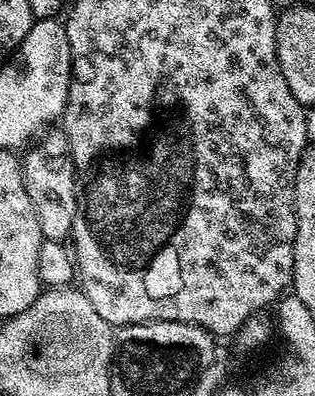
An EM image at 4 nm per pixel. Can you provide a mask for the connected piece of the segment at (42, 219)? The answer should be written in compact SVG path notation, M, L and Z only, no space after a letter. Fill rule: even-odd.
M48 130L34 145L26 148L27 156L25 154L22 156L21 166L23 168L23 184L29 193L33 213L37 213L37 225L41 229L43 238L63 241L71 235L75 224L77 176L75 162L71 160L71 150L67 147L66 135L62 130L51 130Z

